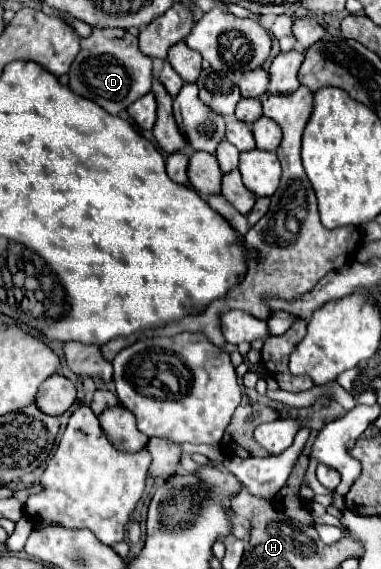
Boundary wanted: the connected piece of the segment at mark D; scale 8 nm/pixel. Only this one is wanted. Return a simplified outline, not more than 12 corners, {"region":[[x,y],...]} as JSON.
{"region":[[128,30],[82,38],[70,88],[120,114],[152,88]]}

